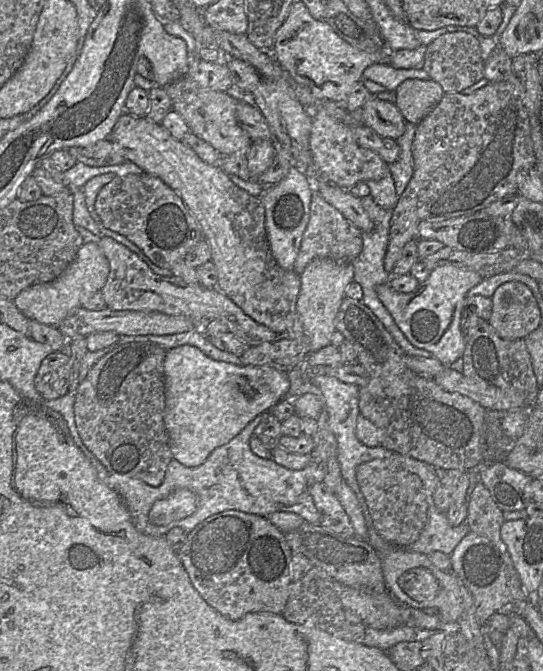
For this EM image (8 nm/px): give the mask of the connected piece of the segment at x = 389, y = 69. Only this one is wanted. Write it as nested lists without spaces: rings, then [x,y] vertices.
[[[375,63],[363,71],[362,79],[372,80],[387,91],[395,91],[407,79],[427,80],[430,77],[423,69],[396,69],[390,64]]]

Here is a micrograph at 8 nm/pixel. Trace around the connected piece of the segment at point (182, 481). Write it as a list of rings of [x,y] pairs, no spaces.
[[[264,412],[255,417],[237,436],[227,444],[213,450],[209,457],[198,466],[186,467],[179,461],[172,459],[167,466],[163,482],[157,487],[151,486],[138,479],[124,479],[123,481],[117,481],[117,485],[114,486],[109,484],[108,486],[114,489],[125,503],[135,528],[145,535],[153,537],[162,536],[163,532],[147,533],[142,531],[147,527],[150,509],[156,501],[165,499],[173,491],[182,488],[193,492],[197,496],[198,500],[197,509],[192,515],[181,520],[171,522],[173,523],[173,527],[182,526],[182,528],[185,528],[184,530],[186,533],[189,533],[205,519],[227,510],[238,510],[264,517],[275,512],[291,512],[301,516],[306,523],[319,525],[320,514],[310,494],[310,488],[315,482],[321,481],[323,468],[316,463],[315,459],[312,457],[312,461],[304,469],[291,470],[280,466],[273,459],[260,458],[251,451],[250,439],[253,436],[254,430],[264,418],[265,413],[269,412]]]

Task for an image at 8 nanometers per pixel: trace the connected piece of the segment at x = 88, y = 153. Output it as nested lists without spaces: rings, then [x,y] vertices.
[[[110,139],[85,147],[70,147],[66,150],[76,158],[77,162],[92,167],[117,165],[127,161],[120,145]]]

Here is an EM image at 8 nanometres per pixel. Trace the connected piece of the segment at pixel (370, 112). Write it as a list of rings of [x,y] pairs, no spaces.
[[[369,93],[360,109],[360,121],[380,136],[394,140],[405,131],[405,120],[397,105]]]

